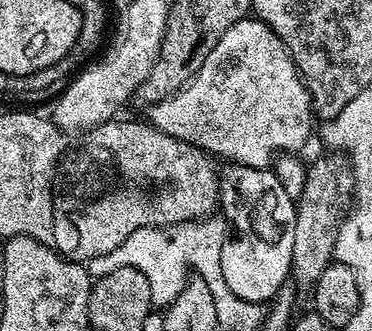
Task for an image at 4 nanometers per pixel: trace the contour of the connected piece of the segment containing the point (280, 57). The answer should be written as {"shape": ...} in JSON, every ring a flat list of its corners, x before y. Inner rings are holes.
{"shape":[[244,18,225,30,221,42,213,46,199,73,180,92,168,100,159,100,150,105,149,112,151,127,169,134,175,140,189,142,212,157,225,156,229,162,243,164,246,168,258,168,261,164,259,148,274,154,295,154,300,151,298,148,311,136,313,101,281,38,277,38,275,31,262,20]]}

